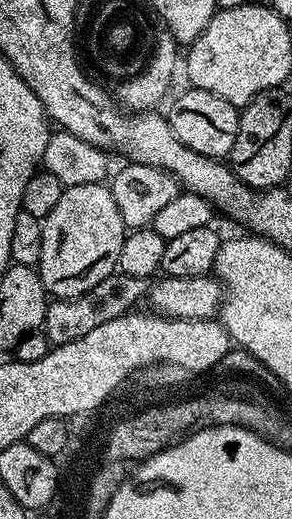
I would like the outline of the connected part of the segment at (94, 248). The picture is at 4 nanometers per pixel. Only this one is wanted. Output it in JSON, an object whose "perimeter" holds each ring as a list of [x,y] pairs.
{"perimeter":[[[84,183],[83,185],[67,185],[62,190],[56,207],[41,218],[42,242],[40,243],[40,259],[36,266],[42,286],[54,299],[79,297],[84,291],[92,291],[100,279],[108,279],[110,273],[118,268],[120,247],[124,247],[127,228],[120,219],[120,210],[116,207],[116,199],[112,199],[112,191],[106,183]]]}

